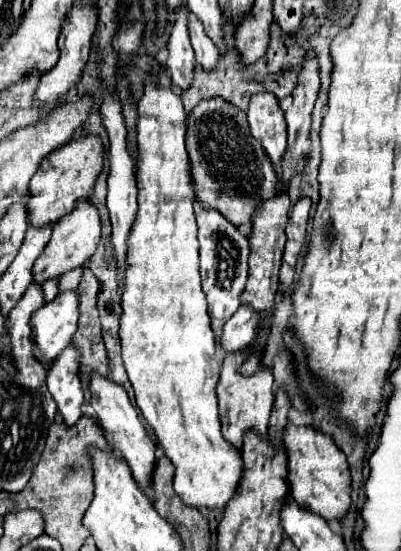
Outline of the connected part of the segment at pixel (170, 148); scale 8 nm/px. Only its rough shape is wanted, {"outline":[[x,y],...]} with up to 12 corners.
{"outline":[[164,64],[120,100],[108,210],[122,360],[186,506],[224,510],[186,112]]}

